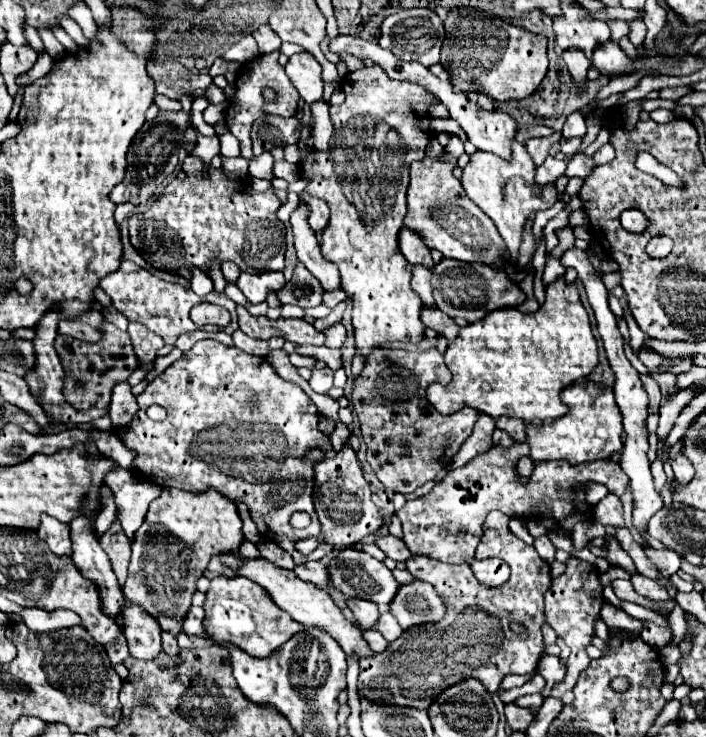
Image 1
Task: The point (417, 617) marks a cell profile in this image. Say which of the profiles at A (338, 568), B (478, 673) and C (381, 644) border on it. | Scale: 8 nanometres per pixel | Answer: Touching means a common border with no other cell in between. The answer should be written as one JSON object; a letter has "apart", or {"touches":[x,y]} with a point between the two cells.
{"A":{"touches":[394,596]},"B":{"touches":[438,596]},"C":"apart"}

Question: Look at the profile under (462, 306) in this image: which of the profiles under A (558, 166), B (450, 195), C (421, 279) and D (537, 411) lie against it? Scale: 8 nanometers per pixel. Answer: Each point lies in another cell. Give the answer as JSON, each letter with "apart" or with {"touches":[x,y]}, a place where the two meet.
{"A":"apart","B":{"touches":[467,262]},"C":{"touches":[431,288]},"D":{"touches":[491,312]}}

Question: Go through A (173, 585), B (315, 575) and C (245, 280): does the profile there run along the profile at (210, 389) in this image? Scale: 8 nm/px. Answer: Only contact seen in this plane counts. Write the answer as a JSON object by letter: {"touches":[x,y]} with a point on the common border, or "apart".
{"A":{"touches":[201,493]},"B":{"touches":[309,561]},"C":"apart"}

